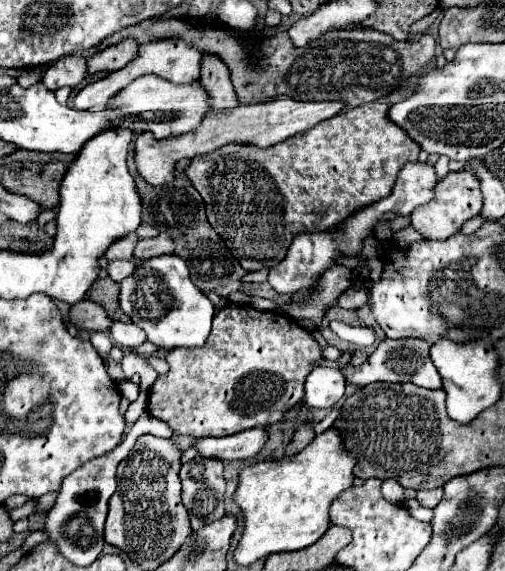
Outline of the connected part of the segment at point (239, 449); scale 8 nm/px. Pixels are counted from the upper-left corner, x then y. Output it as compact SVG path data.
M255 427L249 431L241 431L239 435L229 435L227 439L195 439L191 445L199 451L201 457L215 459L251 459L259 453L267 439L265 427Z

